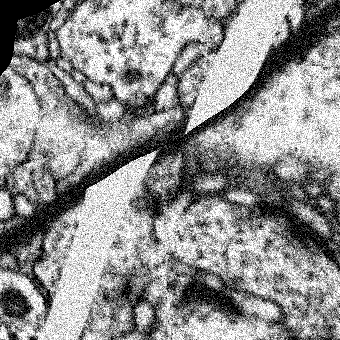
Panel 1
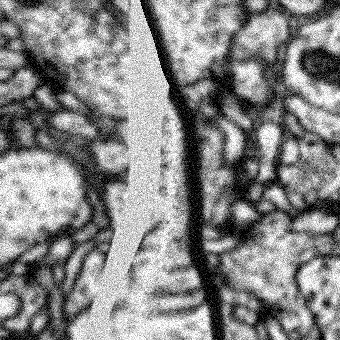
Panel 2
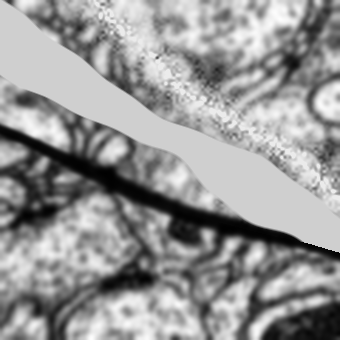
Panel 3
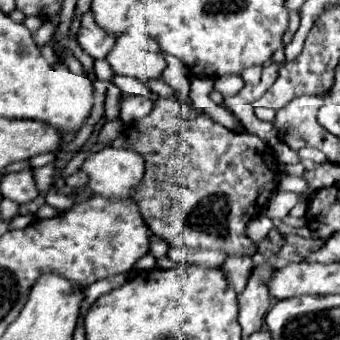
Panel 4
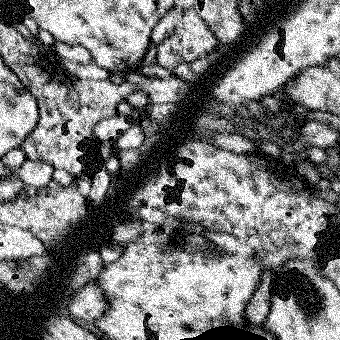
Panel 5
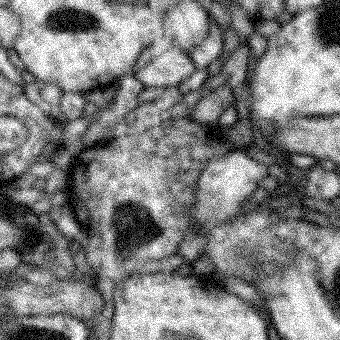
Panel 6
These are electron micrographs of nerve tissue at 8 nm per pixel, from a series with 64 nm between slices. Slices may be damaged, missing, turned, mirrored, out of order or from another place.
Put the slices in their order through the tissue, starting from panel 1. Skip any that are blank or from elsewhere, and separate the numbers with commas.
1, 5, 2, 3, 4, 6

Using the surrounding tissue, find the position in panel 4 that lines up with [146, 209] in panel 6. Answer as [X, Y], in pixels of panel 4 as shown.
[198, 199]

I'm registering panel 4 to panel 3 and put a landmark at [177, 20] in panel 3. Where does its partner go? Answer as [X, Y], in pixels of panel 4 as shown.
[164, 20]

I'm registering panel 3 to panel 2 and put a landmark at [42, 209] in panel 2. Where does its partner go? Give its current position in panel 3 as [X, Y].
[43, 127]

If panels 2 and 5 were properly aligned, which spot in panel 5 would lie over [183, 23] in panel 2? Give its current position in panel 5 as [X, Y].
[149, 286]

